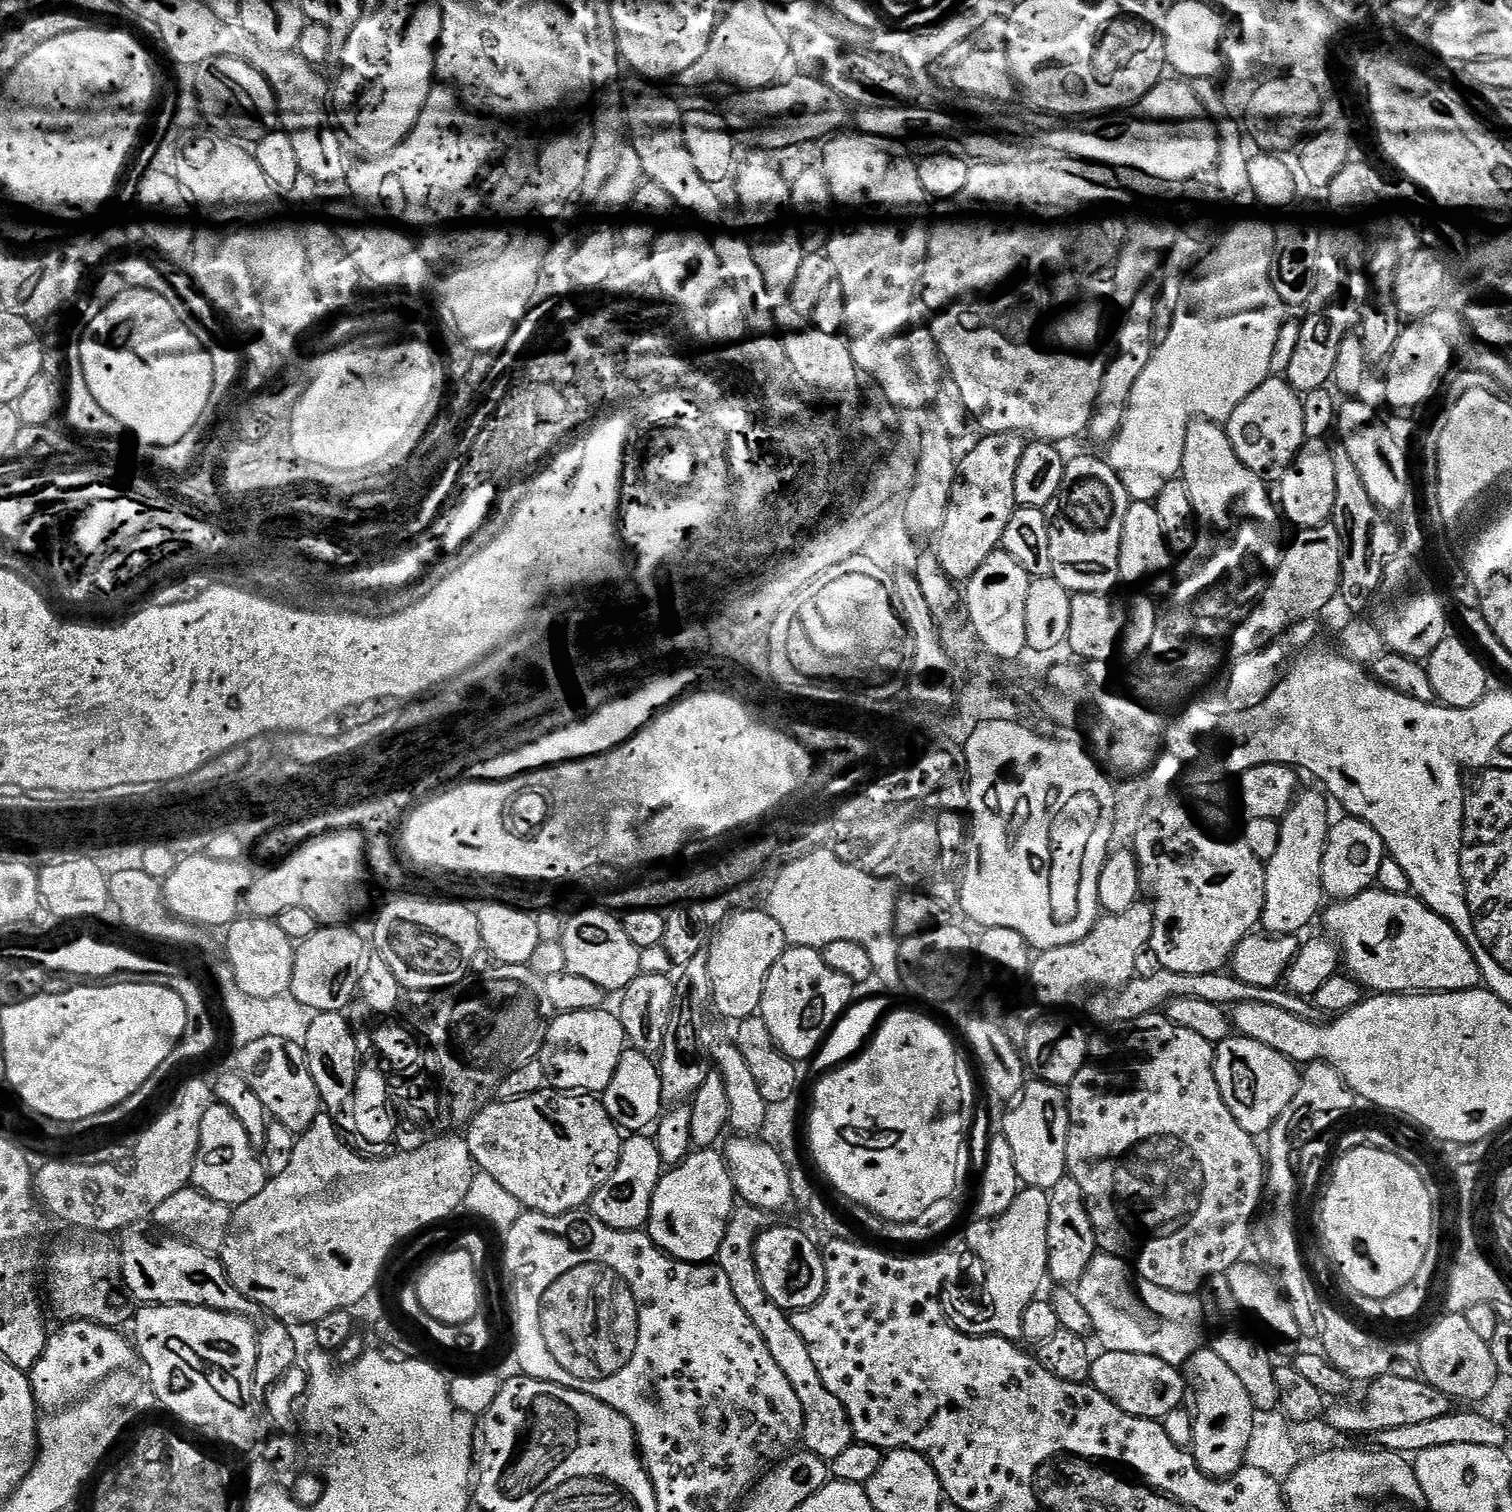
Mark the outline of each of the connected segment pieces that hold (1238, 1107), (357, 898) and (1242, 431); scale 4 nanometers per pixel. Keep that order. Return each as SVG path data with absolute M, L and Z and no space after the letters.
M1239 1034L1227 1036L1222 1043L1215 1045L1215 1050L1218 1090L1222 1090L1230 1114L1234 1114L1242 1130L1254 1137L1263 1137L1274 1126L1278 1114L1290 1106L1294 1094L1298 1094L1301 1069L1278 1054L1278 1050L1270 1050L1270 1046L1262 1046L1262 1042L1254 1042L1254 1038Z
M341 828L325 832L307 840L291 856L279 861L269 872L253 879L242 904L252 918L274 918L290 906L302 906L310 910L317 921L328 926L340 926L351 916L356 916L368 900L368 888L364 885L366 876L366 845L362 833L355 828Z
M1270 378L1250 394L1230 414L1226 421L1226 431L1230 442L1234 446L1234 454L1257 474L1283 470L1291 464L1292 459L1300 452L1304 445L1304 431L1302 430L1302 406L1304 405L1301 393L1296 392L1284 378Z

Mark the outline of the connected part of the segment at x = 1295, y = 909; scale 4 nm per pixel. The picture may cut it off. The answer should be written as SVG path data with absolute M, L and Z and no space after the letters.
M1301 791L1293 800L1288 813L1280 820L1278 851L1264 865L1266 902L1260 924L1265 933L1296 936L1315 916L1317 919L1325 907L1322 854L1326 850L1330 819L1328 820L1329 801L1325 793L1320 792Z

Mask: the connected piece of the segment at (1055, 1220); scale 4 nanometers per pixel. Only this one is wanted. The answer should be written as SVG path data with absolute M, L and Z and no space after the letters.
M1065 1174L1058 1186L1047 1189L1050 1216L1047 1227L1049 1239L1049 1264L1047 1275L1060 1286L1075 1286L1080 1283L1082 1274L1086 1274L1086 1266L1098 1254L1094 1226L1090 1222L1088 1207L1082 1194L1082 1186L1073 1176Z

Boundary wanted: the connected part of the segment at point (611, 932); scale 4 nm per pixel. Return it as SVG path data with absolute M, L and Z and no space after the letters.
M588 906L569 915L559 941L562 950L566 950L567 972L594 982L594 986L604 988L605 993L623 993L624 988L630 986L636 976L641 975L642 949L634 946L630 938L626 938L624 925L617 917L613 913L603 912L601 908Z

